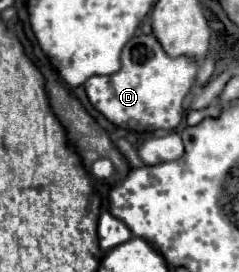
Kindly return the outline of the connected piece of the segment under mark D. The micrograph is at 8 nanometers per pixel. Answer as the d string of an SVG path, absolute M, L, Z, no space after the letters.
M137 34L123 48L121 70L115 74L109 74L109 76L91 76L85 82L85 92L87 92L93 108L97 108L109 122L113 122L119 128L125 128L131 132L153 132L157 128L175 130L185 116L183 100L195 86L197 72L199 72L199 64L195 58L191 58L191 56L171 58L153 34Z

